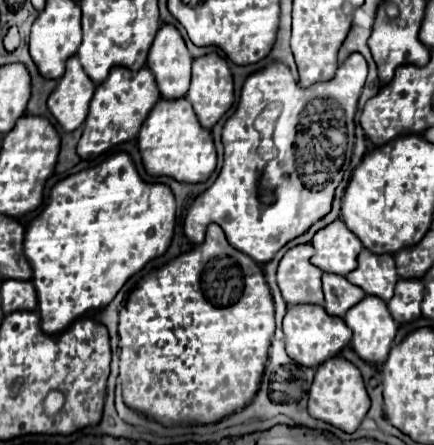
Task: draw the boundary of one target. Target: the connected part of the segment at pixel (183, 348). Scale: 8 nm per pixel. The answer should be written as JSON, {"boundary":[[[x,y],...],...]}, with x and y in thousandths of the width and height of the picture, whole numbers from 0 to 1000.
{"boundary":[[[493,501],[479,510],[475,542],[465,551],[456,551],[452,560],[442,560],[433,569],[410,573],[406,582],[385,591],[373,604],[357,604],[323,631],[313,649],[300,658],[286,690],[274,699],[272,733],[272,751],[276,753],[276,856],[281,856],[286,906],[300,919],[309,919],[318,928],[332,928],[336,937],[346,937],[346,942],[355,942],[373,955],[401,955],[401,951],[410,951],[410,937],[415,937],[415,951],[433,951],[433,946],[438,951],[461,951],[461,955],[502,951],[507,942],[516,942],[516,937],[525,937],[544,924],[558,924],[585,897],[594,870],[601,867],[599,852],[606,852],[608,820],[613,827],[620,807],[618,780],[622,782],[624,773],[650,773],[650,762],[636,757],[636,737],[631,746],[631,676],[627,676],[622,645],[608,631],[604,600],[590,587],[581,587],[567,569],[539,560],[521,542],[512,510],[493,506]]]}

